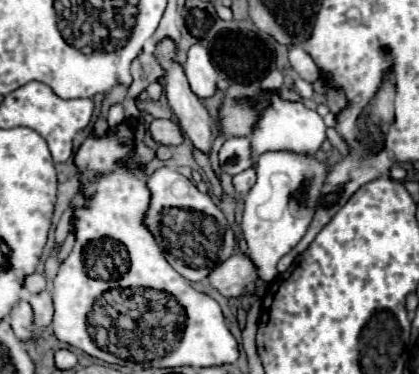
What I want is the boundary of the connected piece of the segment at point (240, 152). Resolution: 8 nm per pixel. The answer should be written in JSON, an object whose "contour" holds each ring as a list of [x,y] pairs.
{"contour":[[[226,138],[226,142],[222,144],[218,152],[218,162],[220,162],[220,170],[230,176],[236,176],[252,168],[254,160],[252,160],[250,140],[248,138]]]}

